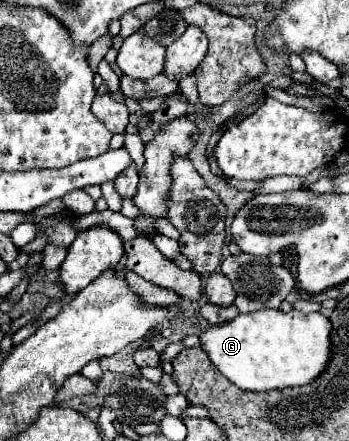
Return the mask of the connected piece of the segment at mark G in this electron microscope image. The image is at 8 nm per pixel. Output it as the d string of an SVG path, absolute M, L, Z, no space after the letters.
M261 309L253 313L239 313L235 319L223 325L209 325L201 331L201 349L209 355L211 363L239 389L243 391L271 391L295 385L311 383L329 361L329 333L331 321L321 313L301 313L291 309L283 313L281 309Z

